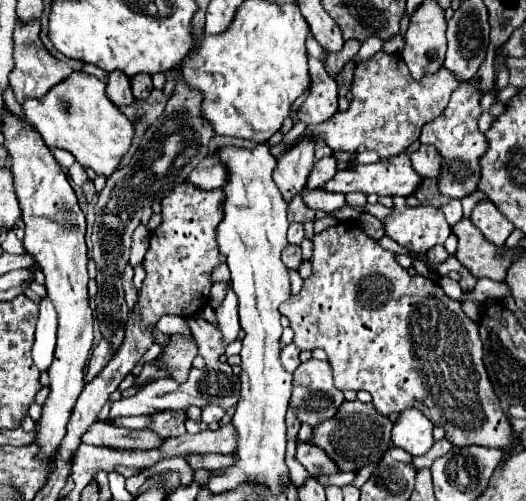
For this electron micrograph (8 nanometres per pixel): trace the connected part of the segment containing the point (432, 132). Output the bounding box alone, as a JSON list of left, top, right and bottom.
[419,82,489,200]

